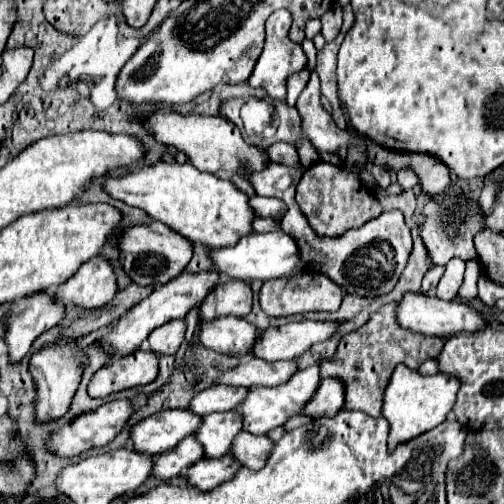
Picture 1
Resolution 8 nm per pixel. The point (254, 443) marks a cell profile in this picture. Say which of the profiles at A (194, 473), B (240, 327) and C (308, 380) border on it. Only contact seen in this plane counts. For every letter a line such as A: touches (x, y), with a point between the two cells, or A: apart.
A: touches (237, 460)
B: apart
C: touches (253, 433)

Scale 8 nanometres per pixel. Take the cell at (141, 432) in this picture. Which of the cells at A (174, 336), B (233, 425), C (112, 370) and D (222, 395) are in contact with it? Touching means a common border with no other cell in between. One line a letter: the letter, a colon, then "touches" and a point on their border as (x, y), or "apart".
A: apart
B: touches (199, 426)
C: apart
D: touches (193, 412)

